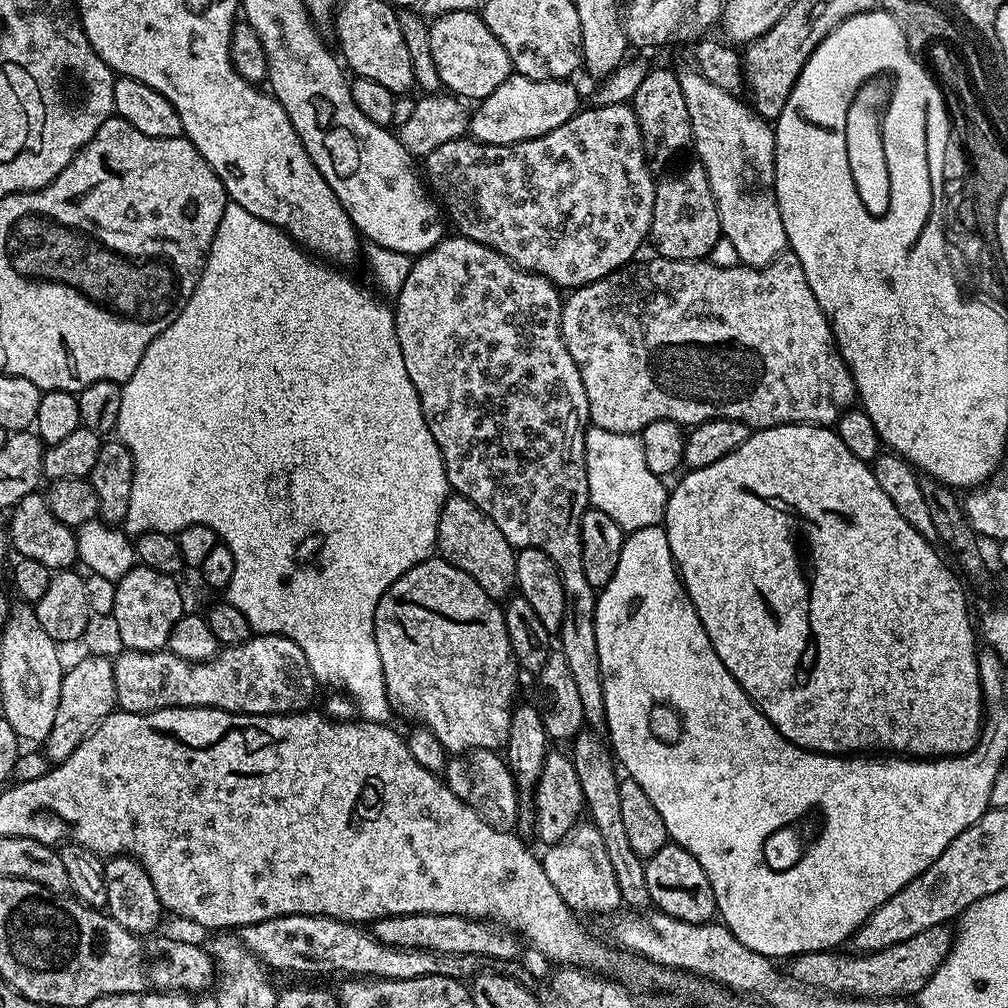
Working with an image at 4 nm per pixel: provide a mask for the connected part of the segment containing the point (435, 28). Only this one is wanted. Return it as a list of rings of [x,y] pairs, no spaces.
[[[479,11],[447,12],[435,17],[428,28],[430,54],[437,66],[438,78],[452,96],[479,102],[494,94],[494,90],[498,90],[498,86],[502,86],[502,82],[513,75],[510,54],[506,54],[502,42],[498,42],[498,38],[490,34]]]

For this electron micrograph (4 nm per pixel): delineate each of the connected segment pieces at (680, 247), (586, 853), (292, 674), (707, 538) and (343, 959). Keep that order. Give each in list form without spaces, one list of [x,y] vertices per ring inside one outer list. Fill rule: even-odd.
[[[692,162],[685,172],[672,176],[669,180],[660,180],[656,185],[654,198],[654,218],[650,233],[651,243],[656,243],[656,248],[665,260],[703,260],[711,257],[714,246],[722,239],[718,206],[714,194],[710,190],[710,182],[706,178],[706,170],[699,162]]]
[[[581,822],[572,829],[572,833],[566,838],[562,838],[557,844],[551,845],[547,849],[548,853],[543,853],[542,863],[546,870],[546,878],[550,878],[550,882],[554,882],[554,887],[558,889],[558,894],[564,899],[568,905],[572,907],[573,912],[583,914],[583,912],[612,912],[615,913],[616,907],[621,907],[620,891],[618,890],[618,878],[614,878],[614,866],[610,866],[610,854],[606,854],[606,842],[602,842],[602,834],[596,829],[596,825],[591,822]]]
[[[254,634],[245,644],[230,644],[221,647],[212,660],[206,662],[190,662],[186,658],[178,658],[178,654],[161,650],[159,652],[121,651],[120,657],[112,660],[114,666],[114,686],[116,687],[116,708],[121,712],[157,712],[163,708],[221,708],[227,712],[241,712],[251,716],[279,716],[281,712],[303,712],[313,707],[312,699],[316,696],[318,682],[310,670],[310,662],[306,662],[306,654],[302,654],[302,646],[290,642],[285,636]]]
[[[779,424],[773,428],[762,428],[753,431],[738,450],[726,454],[718,462],[710,466],[702,466],[685,471],[679,477],[680,481],[668,493],[668,505],[664,511],[663,530],[666,538],[670,542],[670,554],[676,564],[676,570],[680,573],[680,578],[684,582],[684,589],[688,592],[688,599],[691,600],[718,658],[734,674],[734,678],[742,686],[742,690],[752,699],[763,716],[766,717],[781,736],[786,737],[791,744],[796,744],[806,752],[823,752],[825,754],[864,754],[869,750],[887,750],[892,754],[907,754],[912,758],[939,758],[942,756],[961,756],[963,752],[968,752],[976,747],[982,740],[982,728],[980,732],[980,719],[984,716],[984,700],[986,701],[985,689],[980,687],[980,662],[978,651],[976,652],[976,640],[978,644],[978,632],[974,627],[974,620],[968,617],[968,600],[964,597],[964,588],[960,585],[961,577],[948,569],[948,564],[932,549],[933,541],[929,537],[918,534],[902,514],[898,514],[898,509],[894,507],[894,502],[882,494],[882,486],[878,486],[878,478],[874,478],[871,467],[864,464],[846,446],[842,446],[842,438],[838,438],[831,427],[818,424]]]
[[[290,914],[270,918],[266,922],[247,924],[239,929],[238,938],[269,969],[277,968],[280,972],[344,972],[340,974],[378,980],[449,976],[468,982],[483,973],[490,964],[485,956],[441,956],[439,952],[386,946],[361,925],[310,914]]]

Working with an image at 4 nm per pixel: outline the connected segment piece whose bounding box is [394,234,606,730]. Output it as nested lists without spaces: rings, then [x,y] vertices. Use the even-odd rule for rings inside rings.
[[[452,234],[439,240],[428,252],[413,259],[410,274],[406,274],[406,282],[402,282],[399,292],[395,293],[394,300],[396,300],[396,304],[394,303],[396,333],[398,346],[402,346],[402,362],[406,362],[406,374],[410,374],[410,382],[414,382],[414,390],[418,390],[426,426],[430,426],[430,434],[434,434],[434,442],[438,442],[438,450],[446,466],[448,487],[455,495],[465,496],[470,502],[474,502],[474,506],[478,506],[478,510],[487,514],[494,522],[494,526],[498,526],[498,530],[506,534],[506,542],[510,542],[513,548],[517,550],[541,548],[546,554],[550,554],[554,566],[558,566],[558,574],[562,578],[562,590],[566,594],[566,618],[562,618],[562,626],[558,633],[558,639],[560,639],[558,650],[566,654],[566,663],[569,664],[570,674],[574,677],[578,699],[582,701],[585,725],[592,730],[603,729],[606,725],[606,702],[602,694],[602,670],[598,662],[598,638],[596,637],[598,592],[590,586],[585,572],[582,571],[582,538],[580,537],[580,519],[584,511],[590,507],[586,458],[584,457],[584,434],[590,421],[586,386],[582,386],[582,374],[578,374],[578,366],[574,366],[574,358],[570,358],[570,350],[566,350],[566,342],[562,338],[560,329],[561,289],[550,283],[545,276],[519,268],[517,264],[510,262],[492,248],[468,240],[462,235]]]

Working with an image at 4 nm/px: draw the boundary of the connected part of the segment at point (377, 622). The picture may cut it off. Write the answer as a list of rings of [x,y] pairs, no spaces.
[[[429,558],[418,566],[406,570],[406,574],[402,574],[402,578],[398,578],[398,582],[394,582],[394,586],[390,586],[390,590],[386,590],[386,594],[382,594],[382,598],[378,602],[378,610],[374,614],[374,634],[378,642],[378,658],[382,658],[382,674],[386,682],[386,694],[393,713],[400,715],[401,712],[402,715],[416,720],[412,722],[431,730],[434,738],[438,738],[438,742],[442,742],[444,751],[448,754],[470,752],[473,748],[500,750],[507,745],[510,718],[514,701],[517,699],[515,696],[518,667],[512,656],[503,607],[497,601],[492,600],[490,594],[486,594],[486,590],[482,590],[482,586],[478,586],[478,582],[474,582],[474,578],[470,578],[470,574],[458,570],[458,566],[454,566],[442,558]]]

